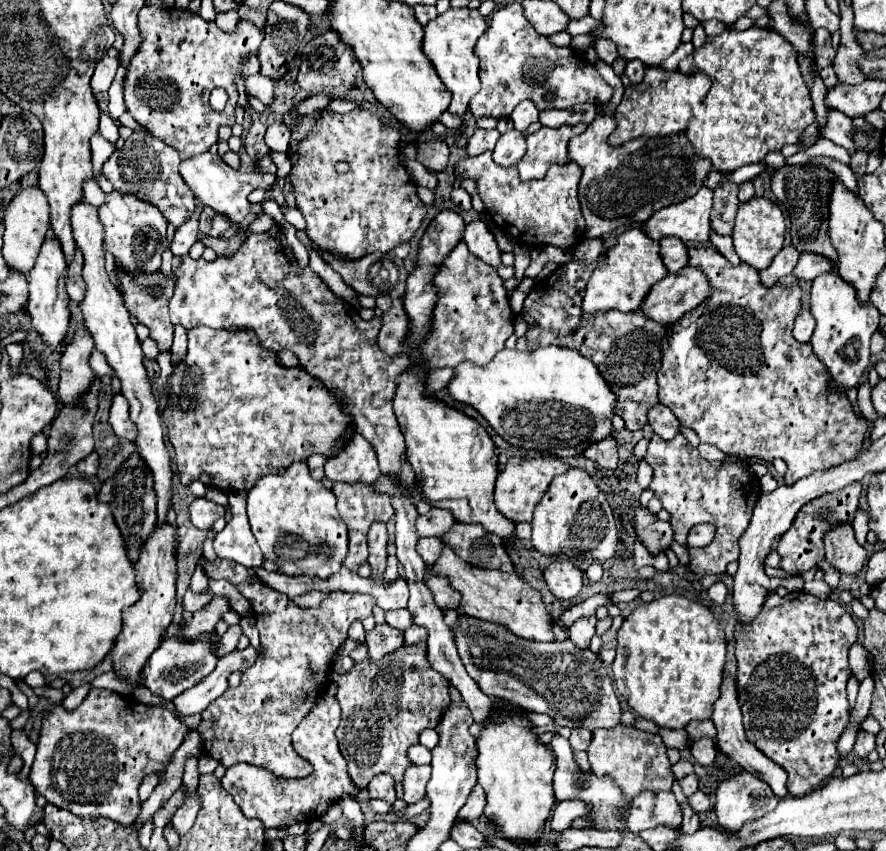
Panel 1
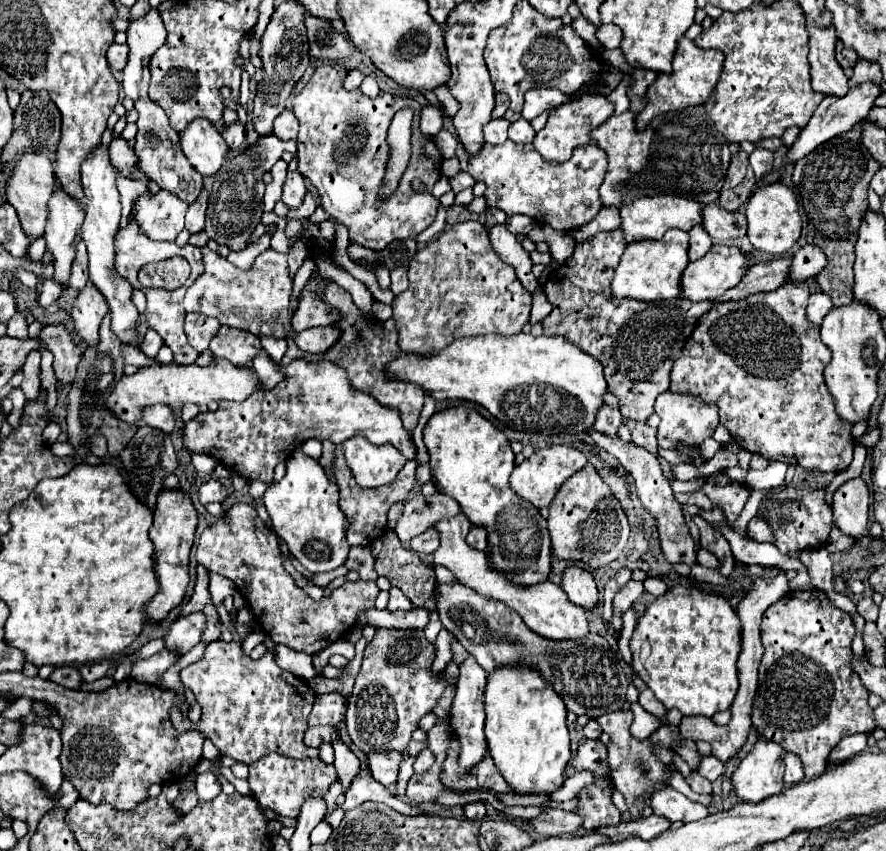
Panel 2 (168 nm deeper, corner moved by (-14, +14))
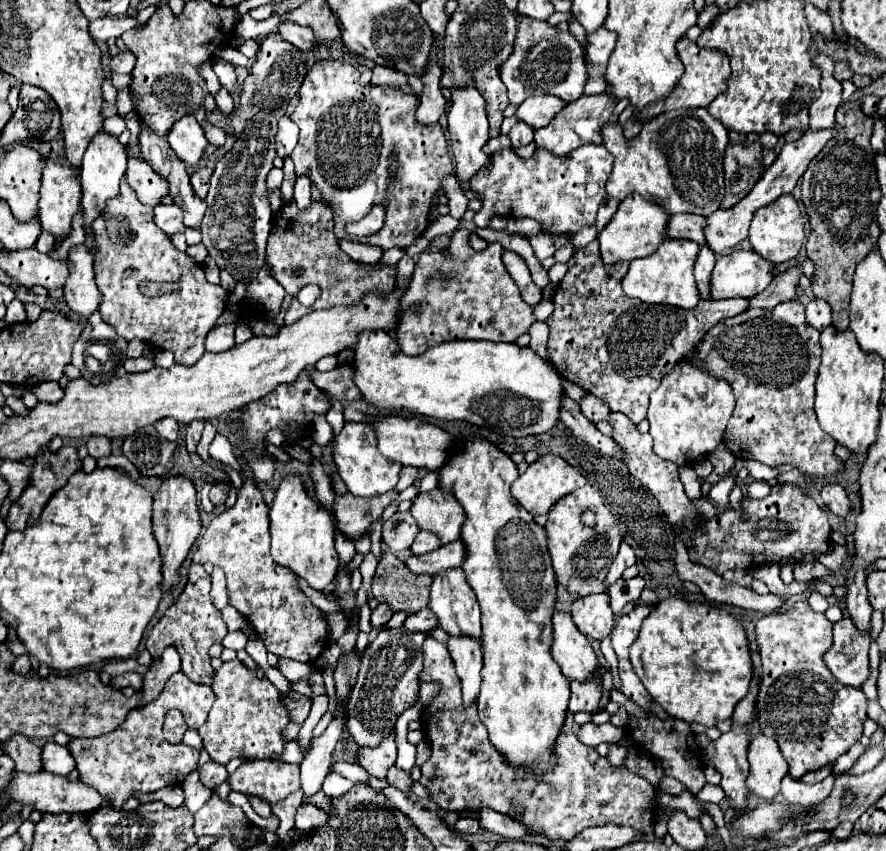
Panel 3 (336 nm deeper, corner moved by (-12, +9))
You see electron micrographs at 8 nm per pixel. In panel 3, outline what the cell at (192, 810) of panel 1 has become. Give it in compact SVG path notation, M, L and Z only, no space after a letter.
M214 761L206 763L200 769L200 781L208 787L208 789L216 789L220 783L224 783L228 779L228 771L224 765L218 765Z

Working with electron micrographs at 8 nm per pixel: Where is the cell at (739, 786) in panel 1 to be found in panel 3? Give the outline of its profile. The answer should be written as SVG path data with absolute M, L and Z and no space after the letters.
M756 735L748 747L750 775L746 779L750 793L764 801L772 801L780 793L782 777L788 773L788 765L778 749L778 743L766 735Z

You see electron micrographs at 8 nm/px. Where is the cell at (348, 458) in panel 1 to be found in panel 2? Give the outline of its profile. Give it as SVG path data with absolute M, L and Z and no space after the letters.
M364 436L348 438L342 448L354 480L362 488L378 488L394 482L398 472L406 464L406 458L402 458L402 454L394 450L394 446L376 446Z

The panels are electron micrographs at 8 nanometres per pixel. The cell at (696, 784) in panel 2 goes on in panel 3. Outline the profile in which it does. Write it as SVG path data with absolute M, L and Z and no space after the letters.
M672 777L662 779L662 781L660 781L660 789L666 791L666 793L672 793L672 795L680 795L680 793L688 791L688 789L684 787L684 783L680 783L678 779L672 779Z

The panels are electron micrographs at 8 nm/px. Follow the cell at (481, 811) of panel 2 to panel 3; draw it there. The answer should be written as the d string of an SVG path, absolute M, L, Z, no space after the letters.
M460 817L456 823L456 831L460 833L478 833L480 823L476 823L474 817Z

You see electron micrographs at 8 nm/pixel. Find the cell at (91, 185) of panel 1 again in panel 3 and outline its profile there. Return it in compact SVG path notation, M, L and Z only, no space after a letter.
M114 115L114 117L108 117L106 121L104 121L104 133L108 133L108 135L114 135L114 137L118 137L122 131L126 129L126 121L120 117L120 115Z

